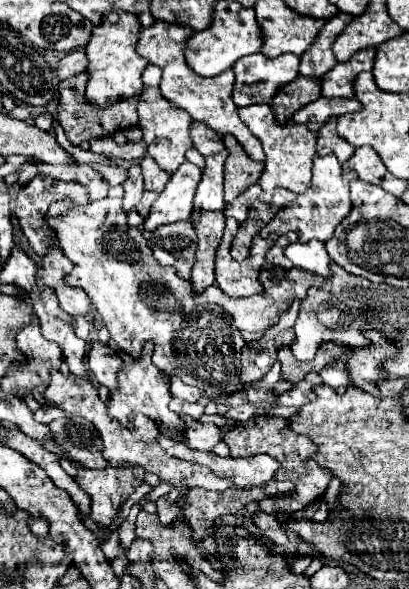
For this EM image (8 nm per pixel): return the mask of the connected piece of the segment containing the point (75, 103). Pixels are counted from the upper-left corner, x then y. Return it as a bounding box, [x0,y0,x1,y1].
[57,71,139,145]

